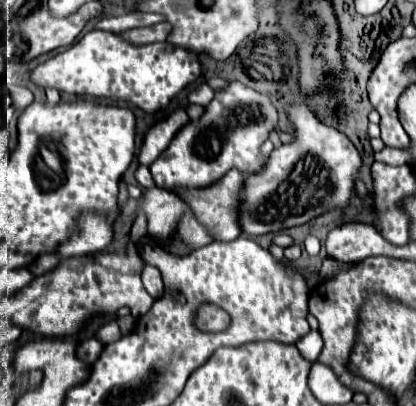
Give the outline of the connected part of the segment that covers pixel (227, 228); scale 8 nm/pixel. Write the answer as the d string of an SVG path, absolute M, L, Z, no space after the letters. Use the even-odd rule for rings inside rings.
M229 169L219 181L201 187L201 189L182 189L176 188L175 194L178 195L193 210L195 219L209 231L213 241L233 241L241 235L241 229L237 225L237 215L235 207L239 207L239 193L243 188L244 176L237 169Z

